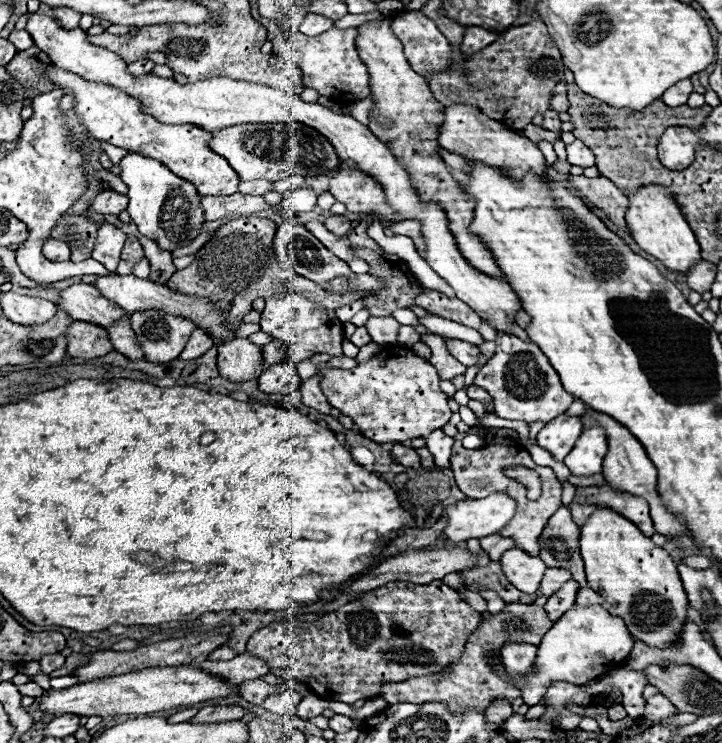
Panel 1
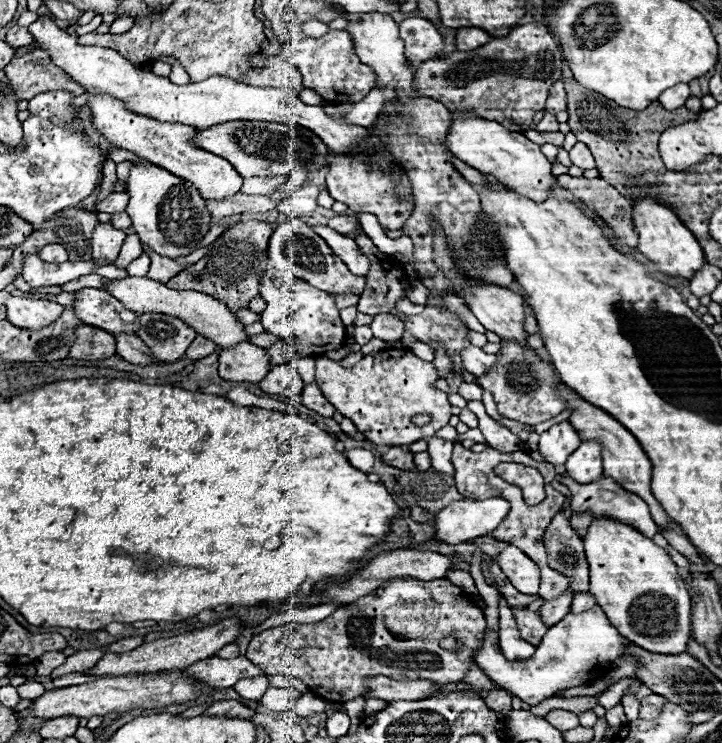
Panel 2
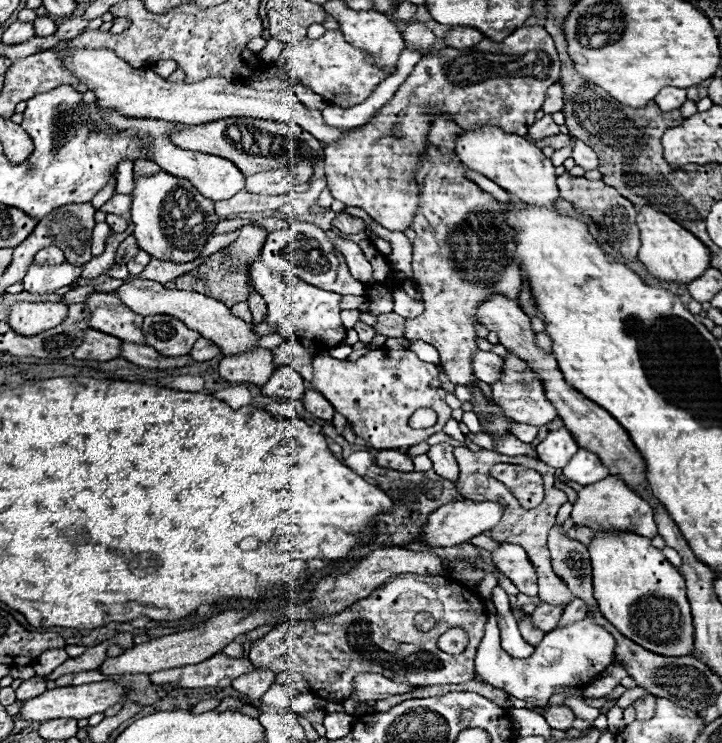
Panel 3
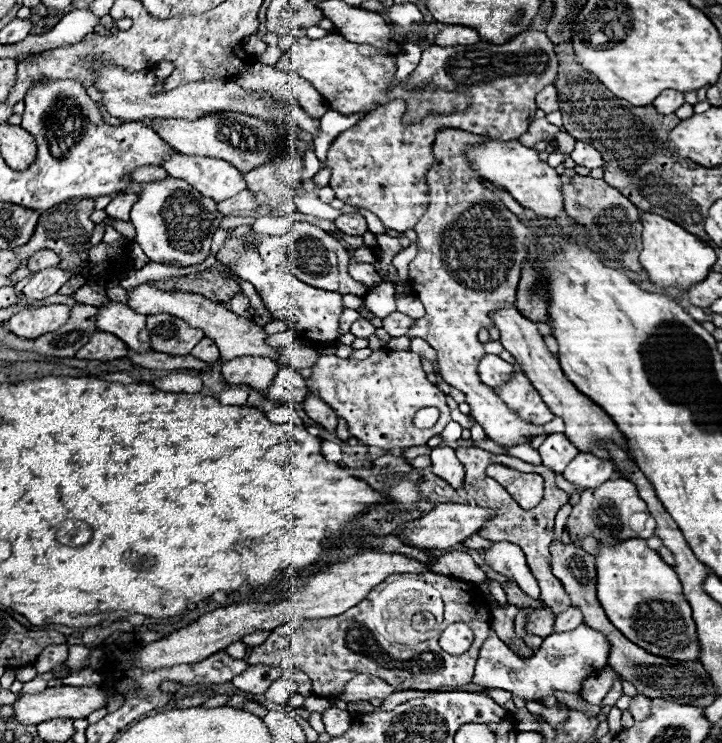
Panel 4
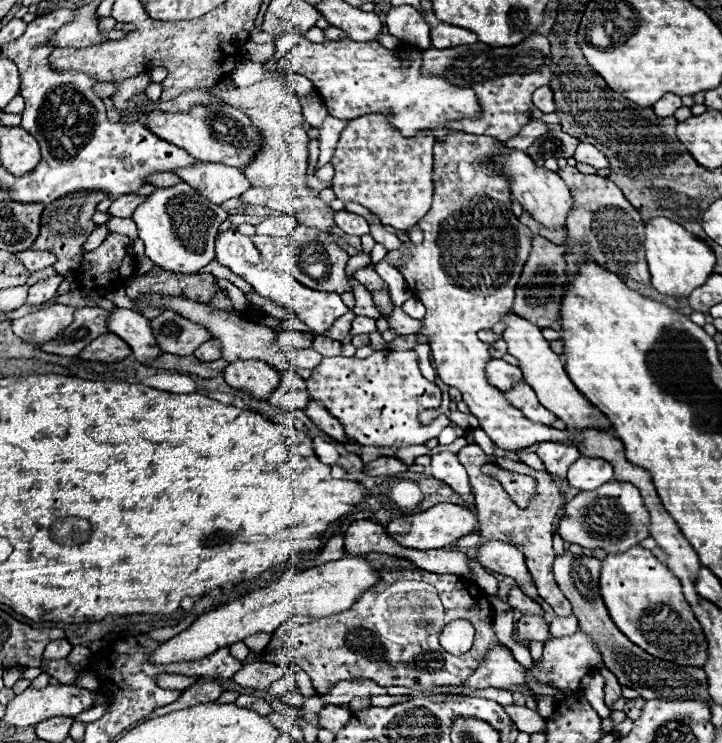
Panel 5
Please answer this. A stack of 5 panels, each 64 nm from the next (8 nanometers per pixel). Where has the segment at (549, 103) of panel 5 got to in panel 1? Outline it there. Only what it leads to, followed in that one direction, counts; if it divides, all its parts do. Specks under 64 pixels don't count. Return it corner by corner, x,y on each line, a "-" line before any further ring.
560,82
560,84
556,86
550,108
556,110
556,112
566,112
566,110
570,108
570,102
568,102
568,96
566,96
566,82

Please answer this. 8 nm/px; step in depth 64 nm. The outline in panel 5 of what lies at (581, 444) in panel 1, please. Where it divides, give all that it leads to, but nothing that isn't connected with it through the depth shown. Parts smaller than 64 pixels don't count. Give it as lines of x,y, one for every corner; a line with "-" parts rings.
580,456
566,474
566,480
572,488
578,490
596,490
598,486
612,480
612,466
602,458

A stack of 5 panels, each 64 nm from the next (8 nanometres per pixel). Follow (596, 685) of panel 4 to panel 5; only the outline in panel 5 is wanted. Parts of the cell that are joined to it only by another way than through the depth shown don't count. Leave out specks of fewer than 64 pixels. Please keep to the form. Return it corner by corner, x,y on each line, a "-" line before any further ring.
592,672
590,676
584,676
580,684
582,684
582,694
592,704
592,708
602,718
608,718
610,716
610,708
604,704
604,684
606,684
604,676
598,674
598,672

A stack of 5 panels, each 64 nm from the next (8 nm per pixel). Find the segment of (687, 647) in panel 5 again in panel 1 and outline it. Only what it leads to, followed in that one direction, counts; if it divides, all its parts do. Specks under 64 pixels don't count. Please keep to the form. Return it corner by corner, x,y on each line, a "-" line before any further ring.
596,508
580,528
580,552
586,564
588,584
604,596
604,608
620,616
636,640
666,648
678,642
686,620
688,596
670,554
644,536
636,524
610,508

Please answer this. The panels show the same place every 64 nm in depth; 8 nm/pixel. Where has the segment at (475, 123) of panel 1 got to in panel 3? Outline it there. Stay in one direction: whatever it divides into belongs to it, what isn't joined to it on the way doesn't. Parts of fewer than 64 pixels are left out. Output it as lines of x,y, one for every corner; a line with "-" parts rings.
496,126
462,130
462,134
456,138
456,156
460,156
460,162
464,166
494,180
498,186
514,194
520,202
532,206
548,206
548,208
556,204
558,188
550,158
546,158
538,146
534,146
522,136
506,134
502,128

